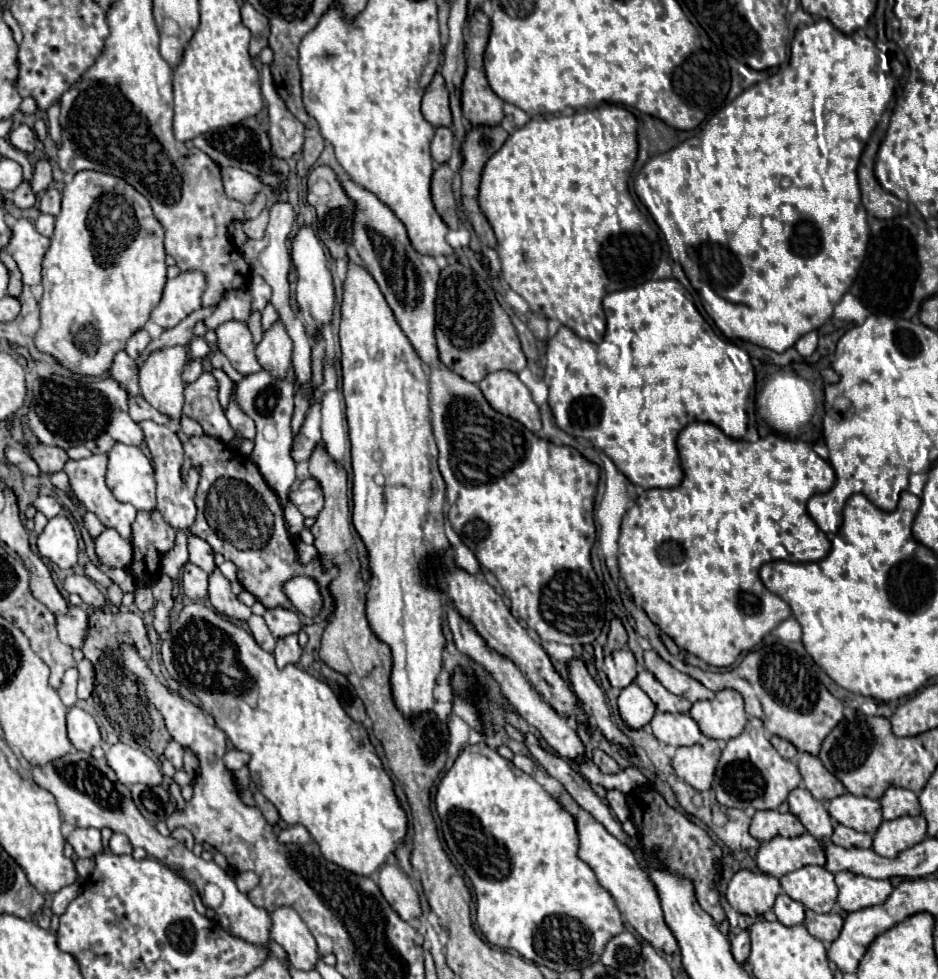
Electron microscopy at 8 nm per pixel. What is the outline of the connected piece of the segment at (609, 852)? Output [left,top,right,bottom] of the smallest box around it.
[576,810,678,954]

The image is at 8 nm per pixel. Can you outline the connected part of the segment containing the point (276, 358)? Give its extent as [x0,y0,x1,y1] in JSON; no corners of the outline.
[256,320,292,376]

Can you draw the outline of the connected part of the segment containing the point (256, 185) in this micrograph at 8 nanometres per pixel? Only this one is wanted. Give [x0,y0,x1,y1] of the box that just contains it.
[222,168,262,204]

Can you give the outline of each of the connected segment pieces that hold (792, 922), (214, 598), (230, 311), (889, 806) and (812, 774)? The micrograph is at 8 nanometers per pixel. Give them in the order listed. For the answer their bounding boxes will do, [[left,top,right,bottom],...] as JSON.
[[774,894,804,926],[208,568,252,620],[204,290,252,330],[880,788,920,820],[798,754,846,800]]

